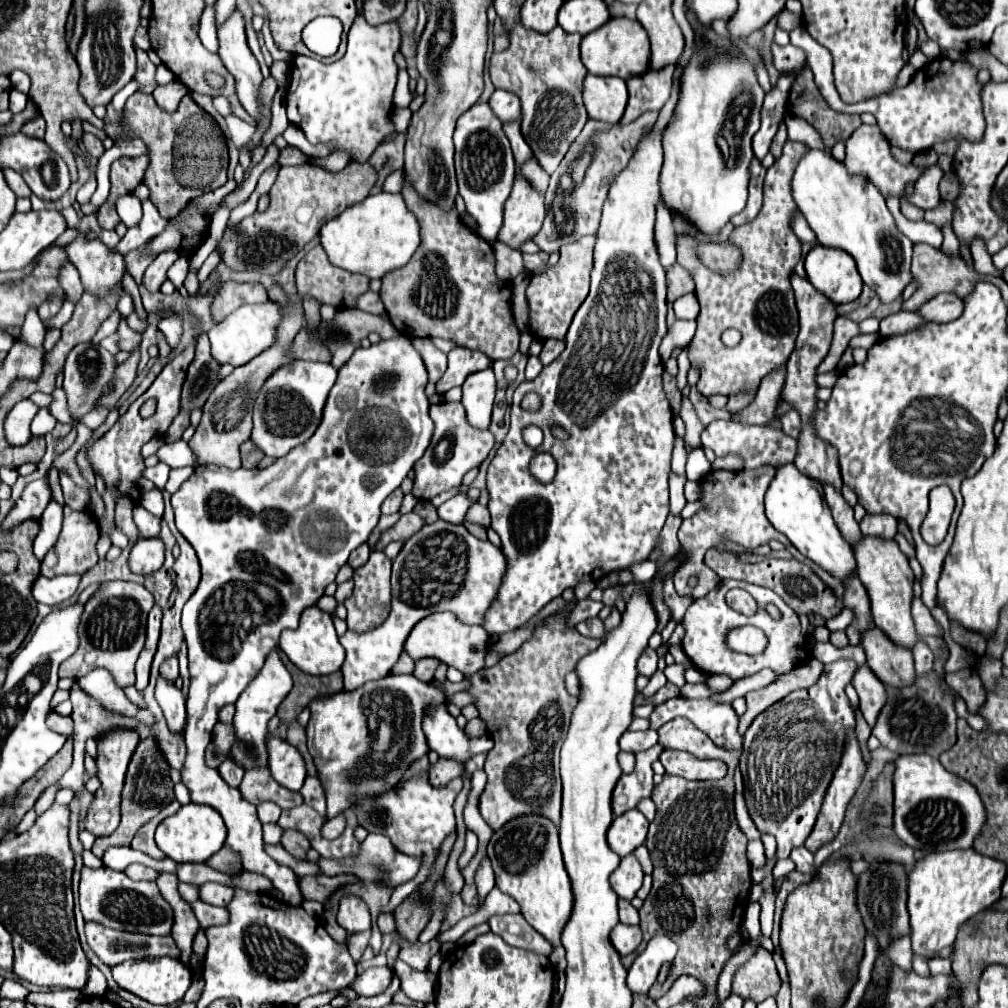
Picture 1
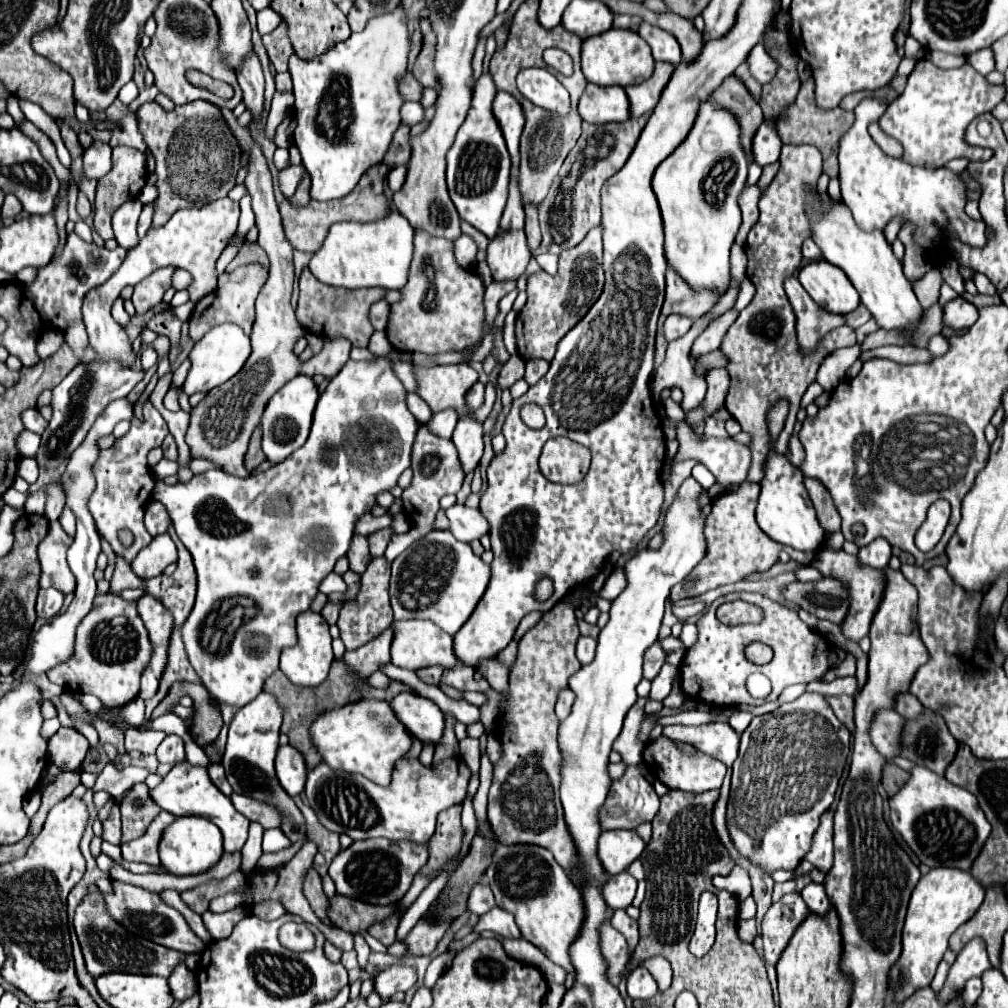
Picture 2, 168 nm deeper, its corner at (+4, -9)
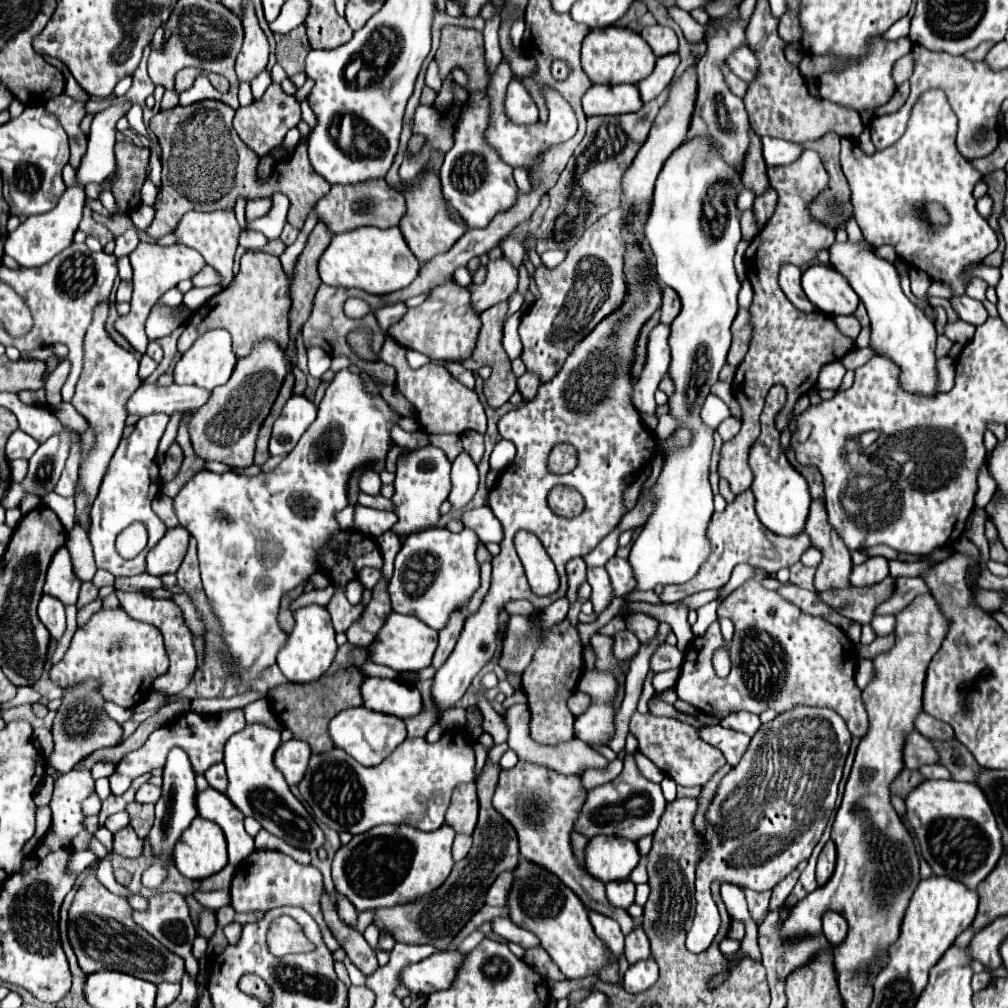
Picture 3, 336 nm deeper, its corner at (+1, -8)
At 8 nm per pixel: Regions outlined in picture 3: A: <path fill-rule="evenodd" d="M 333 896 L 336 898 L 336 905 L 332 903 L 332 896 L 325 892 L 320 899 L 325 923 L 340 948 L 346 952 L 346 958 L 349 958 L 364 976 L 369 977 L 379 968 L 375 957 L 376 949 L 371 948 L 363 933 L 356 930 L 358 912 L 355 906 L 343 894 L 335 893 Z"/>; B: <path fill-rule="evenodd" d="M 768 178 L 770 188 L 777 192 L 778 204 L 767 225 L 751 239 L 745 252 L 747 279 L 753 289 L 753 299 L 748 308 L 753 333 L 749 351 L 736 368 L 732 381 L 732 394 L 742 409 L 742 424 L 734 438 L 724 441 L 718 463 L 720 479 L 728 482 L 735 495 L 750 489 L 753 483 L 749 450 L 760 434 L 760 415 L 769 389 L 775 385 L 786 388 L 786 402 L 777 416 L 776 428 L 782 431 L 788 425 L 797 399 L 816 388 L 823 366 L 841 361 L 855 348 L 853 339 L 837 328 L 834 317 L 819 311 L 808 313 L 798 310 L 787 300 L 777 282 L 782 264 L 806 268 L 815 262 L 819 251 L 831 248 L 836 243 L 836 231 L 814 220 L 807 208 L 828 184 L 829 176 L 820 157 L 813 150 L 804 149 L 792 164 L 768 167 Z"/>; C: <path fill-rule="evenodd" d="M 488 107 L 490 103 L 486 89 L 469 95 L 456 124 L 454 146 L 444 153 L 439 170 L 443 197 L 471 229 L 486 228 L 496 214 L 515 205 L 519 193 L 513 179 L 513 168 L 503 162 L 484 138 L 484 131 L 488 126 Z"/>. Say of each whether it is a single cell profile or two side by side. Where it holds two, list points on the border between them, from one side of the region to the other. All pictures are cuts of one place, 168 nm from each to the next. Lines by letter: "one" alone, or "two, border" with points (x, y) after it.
A: two, border (336, 905), (337, 915), (343, 921), (355, 927)
B: one
C: one

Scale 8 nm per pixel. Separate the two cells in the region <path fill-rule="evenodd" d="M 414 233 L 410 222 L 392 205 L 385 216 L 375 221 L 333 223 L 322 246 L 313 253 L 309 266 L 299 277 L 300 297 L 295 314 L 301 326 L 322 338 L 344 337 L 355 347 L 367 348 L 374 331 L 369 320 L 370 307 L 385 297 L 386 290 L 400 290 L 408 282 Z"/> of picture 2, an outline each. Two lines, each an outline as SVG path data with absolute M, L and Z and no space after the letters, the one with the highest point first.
M392 205L385 216L375 221L333 223L322 246L313 253L310 272L321 283L333 287L400 290L408 282L414 233L410 222Z
M309 266L304 268L299 279L300 297L295 314L307 332L315 333L322 338L344 337L355 347L369 346L370 336L374 331L369 320L369 310L375 301L385 297L385 289L333 287L316 279Z

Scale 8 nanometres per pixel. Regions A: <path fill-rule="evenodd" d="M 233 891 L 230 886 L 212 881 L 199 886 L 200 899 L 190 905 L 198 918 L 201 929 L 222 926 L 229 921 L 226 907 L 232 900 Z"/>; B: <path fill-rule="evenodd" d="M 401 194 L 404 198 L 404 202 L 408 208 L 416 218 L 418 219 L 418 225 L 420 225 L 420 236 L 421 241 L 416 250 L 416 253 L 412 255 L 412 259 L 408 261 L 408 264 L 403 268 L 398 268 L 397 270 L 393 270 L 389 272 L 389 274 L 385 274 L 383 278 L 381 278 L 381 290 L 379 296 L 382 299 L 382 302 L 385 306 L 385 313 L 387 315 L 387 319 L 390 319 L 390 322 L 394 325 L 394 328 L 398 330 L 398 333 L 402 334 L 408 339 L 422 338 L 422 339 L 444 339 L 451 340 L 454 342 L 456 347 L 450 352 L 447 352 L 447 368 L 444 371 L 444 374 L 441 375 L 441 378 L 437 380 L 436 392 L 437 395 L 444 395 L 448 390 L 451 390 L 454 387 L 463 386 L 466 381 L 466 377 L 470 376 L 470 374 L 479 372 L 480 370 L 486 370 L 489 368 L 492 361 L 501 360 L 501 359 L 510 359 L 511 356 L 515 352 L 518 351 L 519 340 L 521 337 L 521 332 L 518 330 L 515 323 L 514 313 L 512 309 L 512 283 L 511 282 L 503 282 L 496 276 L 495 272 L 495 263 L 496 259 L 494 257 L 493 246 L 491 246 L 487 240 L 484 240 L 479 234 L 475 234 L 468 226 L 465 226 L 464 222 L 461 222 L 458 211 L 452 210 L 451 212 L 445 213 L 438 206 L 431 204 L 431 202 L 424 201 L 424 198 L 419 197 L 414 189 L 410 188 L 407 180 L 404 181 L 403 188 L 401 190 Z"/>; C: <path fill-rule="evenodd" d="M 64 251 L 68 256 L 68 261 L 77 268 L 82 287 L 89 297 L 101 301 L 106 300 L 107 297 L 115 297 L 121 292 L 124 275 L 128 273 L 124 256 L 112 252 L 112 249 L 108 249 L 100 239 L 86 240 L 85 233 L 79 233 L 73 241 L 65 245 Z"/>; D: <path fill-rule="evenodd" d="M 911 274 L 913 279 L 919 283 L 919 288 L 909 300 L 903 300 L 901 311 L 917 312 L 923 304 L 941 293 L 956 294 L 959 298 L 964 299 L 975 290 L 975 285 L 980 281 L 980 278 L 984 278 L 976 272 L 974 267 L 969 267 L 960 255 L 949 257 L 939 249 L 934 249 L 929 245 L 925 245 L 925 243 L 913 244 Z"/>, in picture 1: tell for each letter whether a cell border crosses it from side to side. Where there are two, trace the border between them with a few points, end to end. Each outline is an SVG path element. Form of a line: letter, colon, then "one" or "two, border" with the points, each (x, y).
A: two, border (200, 899), (213, 905), (225, 908)
B: two, border (456, 346), (459, 345), (482, 351), (491, 361)
C: one
D: one

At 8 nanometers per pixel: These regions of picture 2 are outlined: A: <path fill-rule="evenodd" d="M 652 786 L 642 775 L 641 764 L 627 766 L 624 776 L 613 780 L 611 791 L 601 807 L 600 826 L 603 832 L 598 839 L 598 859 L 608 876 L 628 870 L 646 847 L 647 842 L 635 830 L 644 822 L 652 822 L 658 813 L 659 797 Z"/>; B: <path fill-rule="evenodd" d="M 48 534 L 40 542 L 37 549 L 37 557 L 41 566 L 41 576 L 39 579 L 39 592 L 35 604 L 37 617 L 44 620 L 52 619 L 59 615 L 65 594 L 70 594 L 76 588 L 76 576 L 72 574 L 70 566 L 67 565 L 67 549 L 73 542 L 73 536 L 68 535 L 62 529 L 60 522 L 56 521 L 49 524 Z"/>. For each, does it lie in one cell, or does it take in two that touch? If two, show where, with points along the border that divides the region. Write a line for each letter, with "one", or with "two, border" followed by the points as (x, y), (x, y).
A: two, border (634, 830), (632, 828), (614, 828), (603, 831)
B: two, border (39, 588), (55, 587), (65, 593)

